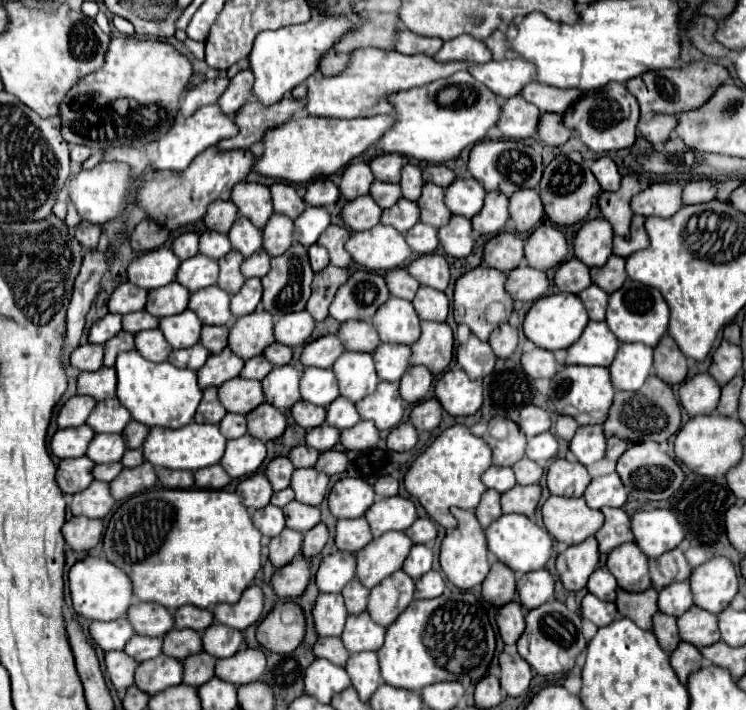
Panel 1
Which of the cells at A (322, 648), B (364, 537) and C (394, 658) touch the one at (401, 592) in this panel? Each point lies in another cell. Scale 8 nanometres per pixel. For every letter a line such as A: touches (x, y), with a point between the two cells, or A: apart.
A: apart
B: apart
C: touches (400, 613)

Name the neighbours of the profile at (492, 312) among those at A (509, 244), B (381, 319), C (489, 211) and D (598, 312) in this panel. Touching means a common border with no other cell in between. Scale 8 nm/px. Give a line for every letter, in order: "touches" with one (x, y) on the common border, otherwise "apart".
A: touches (494, 267)
B: apart
C: apart
D: apart

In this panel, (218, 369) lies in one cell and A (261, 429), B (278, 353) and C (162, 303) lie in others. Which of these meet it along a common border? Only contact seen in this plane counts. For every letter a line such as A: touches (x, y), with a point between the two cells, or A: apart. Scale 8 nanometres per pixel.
A: apart
B: apart
C: apart

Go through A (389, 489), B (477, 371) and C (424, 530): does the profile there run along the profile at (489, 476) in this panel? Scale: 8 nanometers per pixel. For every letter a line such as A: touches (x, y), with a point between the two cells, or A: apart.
A: apart
B: apart
C: apart

